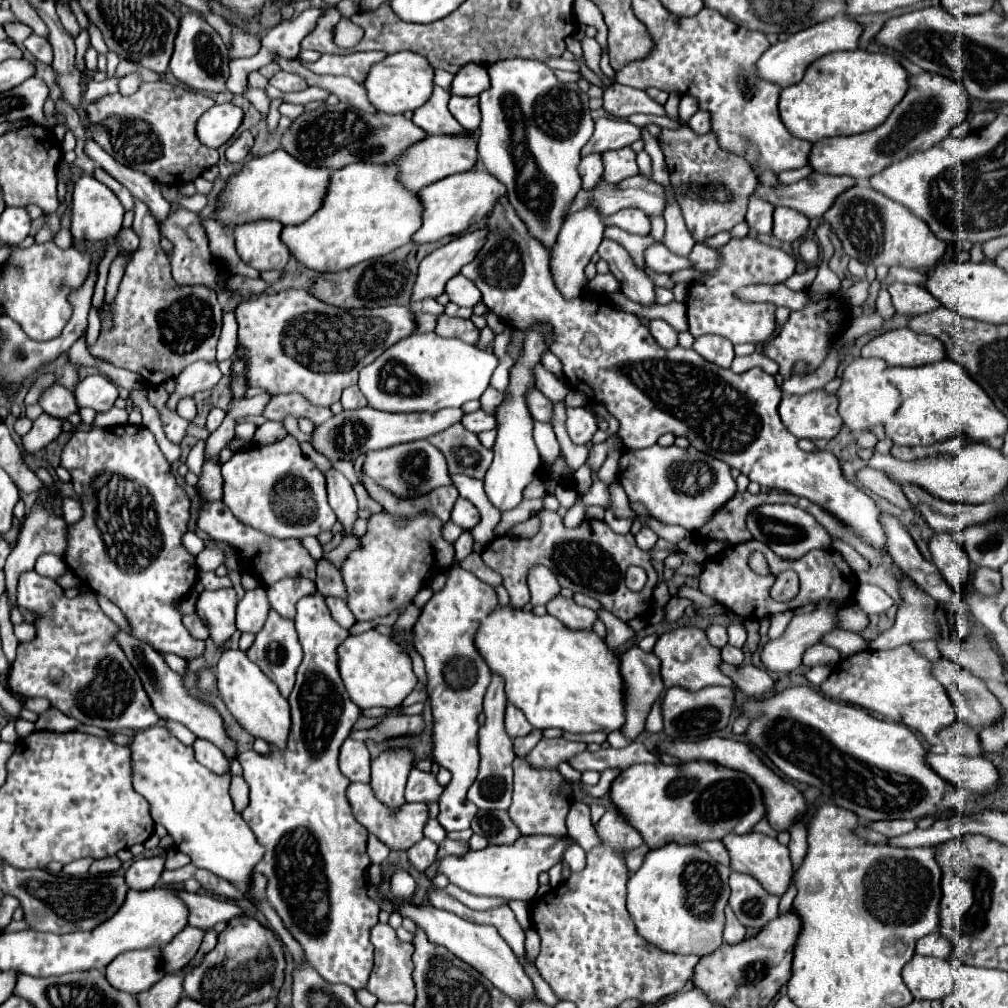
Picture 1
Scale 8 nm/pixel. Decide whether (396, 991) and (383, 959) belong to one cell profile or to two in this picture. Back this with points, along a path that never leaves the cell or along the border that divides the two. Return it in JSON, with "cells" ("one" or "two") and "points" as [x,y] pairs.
{"cells":"one","points":[[393,974]]}

